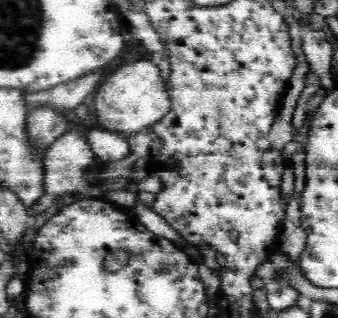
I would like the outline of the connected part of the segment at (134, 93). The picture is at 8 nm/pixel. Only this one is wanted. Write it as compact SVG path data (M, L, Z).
M149 60L122 65L110 73L95 91L92 101L96 122L105 131L127 135L152 127L171 107L169 91L158 77L158 67Z

